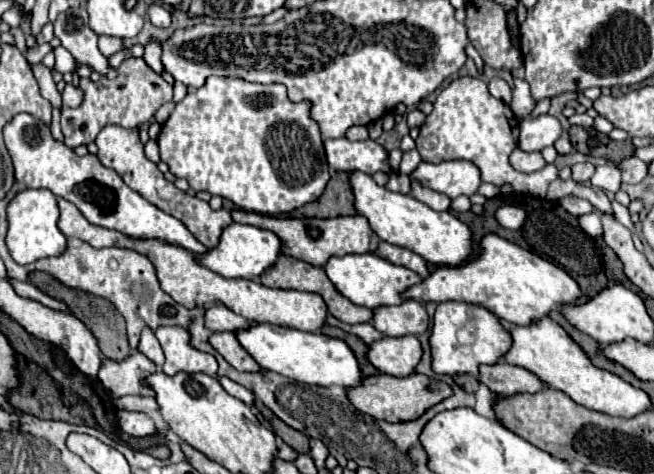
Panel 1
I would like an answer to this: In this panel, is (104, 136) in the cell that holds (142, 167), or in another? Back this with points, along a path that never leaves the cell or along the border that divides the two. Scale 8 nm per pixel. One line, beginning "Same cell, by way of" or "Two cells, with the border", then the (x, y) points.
Same cell, by way of (130, 156), (121, 150)

